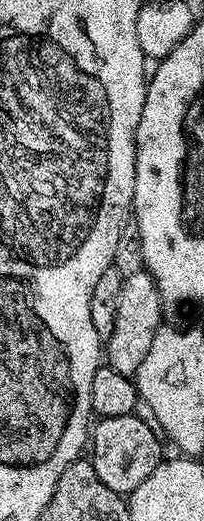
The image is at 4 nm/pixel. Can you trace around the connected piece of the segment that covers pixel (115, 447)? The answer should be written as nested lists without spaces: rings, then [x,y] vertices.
[[[135,413],[122,416],[101,417],[90,430],[90,461],[94,472],[98,472],[98,480],[106,484],[116,494],[127,496],[132,493],[154,468],[162,461],[160,454],[161,435],[155,430],[146,428]]]

